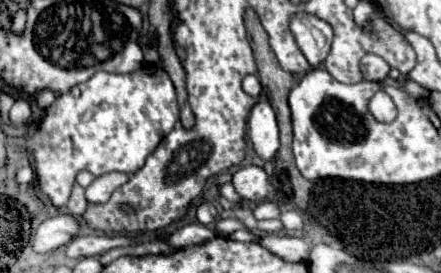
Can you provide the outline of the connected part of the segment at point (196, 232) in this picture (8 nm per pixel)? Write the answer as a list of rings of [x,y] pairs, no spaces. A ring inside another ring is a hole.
[[[193,223],[193,225],[185,225],[185,227],[169,233],[165,243],[169,243],[173,249],[181,249],[181,247],[187,247],[187,245],[203,243],[211,237],[215,237],[215,233],[209,227],[205,227],[201,223]]]

